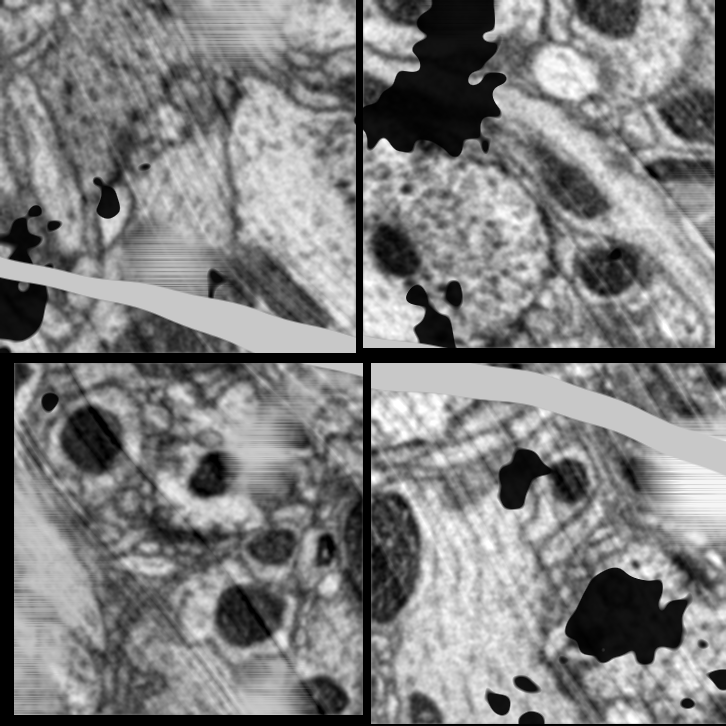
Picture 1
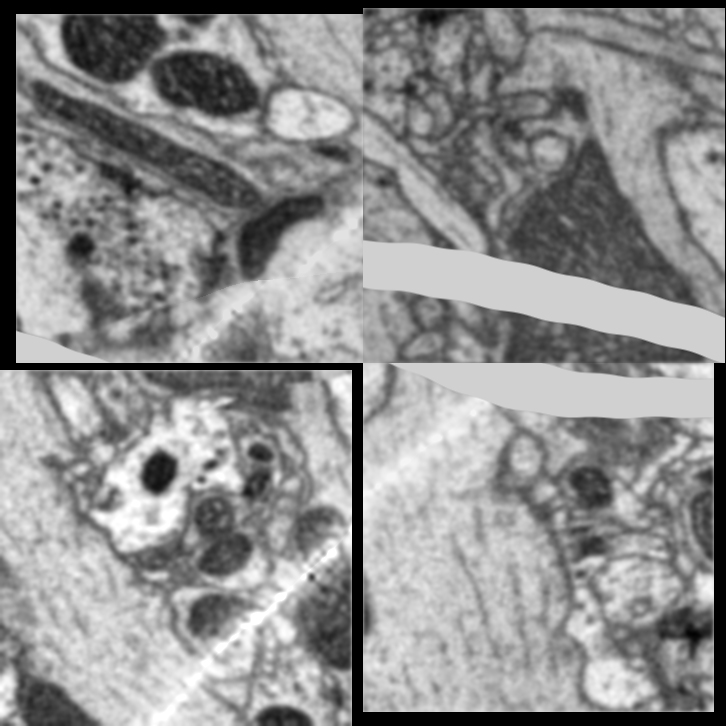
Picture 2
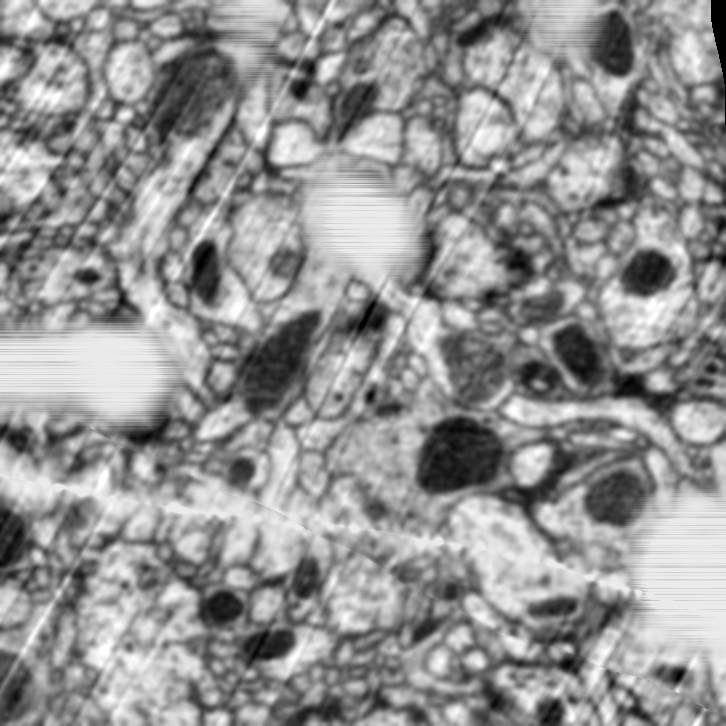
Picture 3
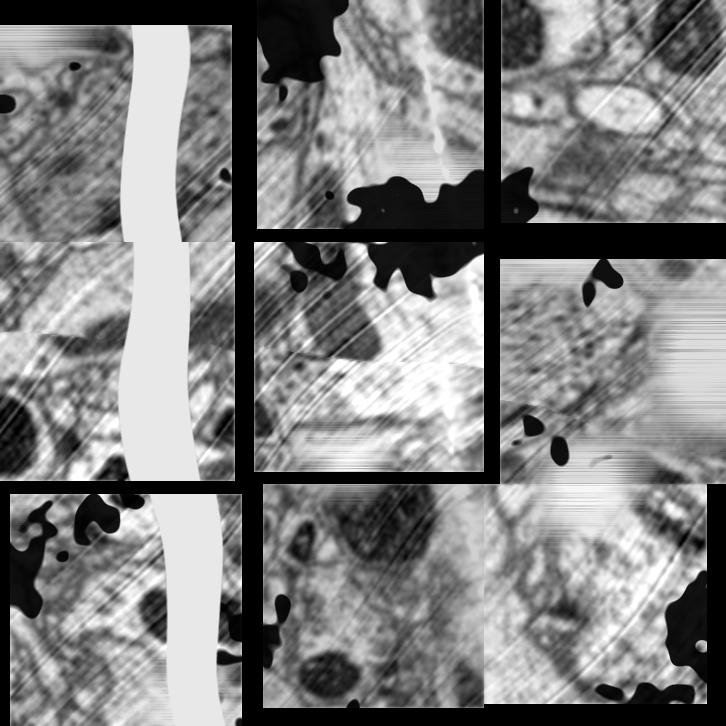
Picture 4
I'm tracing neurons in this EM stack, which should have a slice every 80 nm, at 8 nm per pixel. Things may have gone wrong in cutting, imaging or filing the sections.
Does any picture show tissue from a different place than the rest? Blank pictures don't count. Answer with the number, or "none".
3

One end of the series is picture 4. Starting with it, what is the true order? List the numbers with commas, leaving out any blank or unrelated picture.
4, 1, 2

